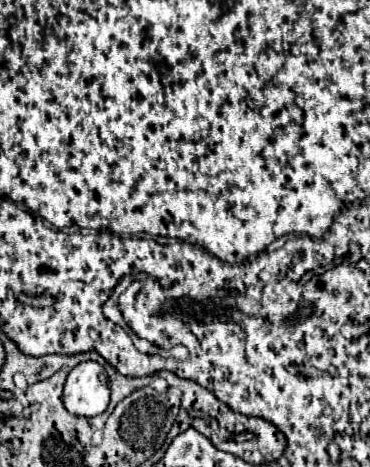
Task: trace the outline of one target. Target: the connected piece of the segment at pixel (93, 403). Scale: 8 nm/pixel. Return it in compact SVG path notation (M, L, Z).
M95 361L79 363L65 381L65 409L79 417L95 417L109 405L109 377Z

